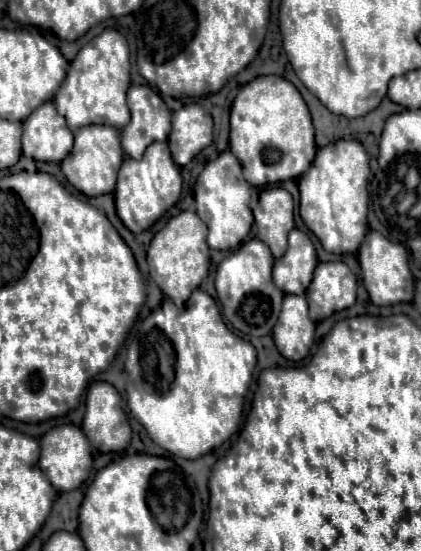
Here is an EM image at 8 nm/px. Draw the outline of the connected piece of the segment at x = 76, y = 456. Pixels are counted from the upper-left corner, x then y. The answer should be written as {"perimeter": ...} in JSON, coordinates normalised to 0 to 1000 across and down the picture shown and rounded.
{"perimeter":[[[140,771],[126,775],[121,782],[112,782],[97,793],[97,829],[93,829],[93,851],[112,862],[112,869],[121,873],[121,880],[135,891],[173,891],[183,887],[216,855],[216,815],[211,815],[211,800],[207,793],[192,786],[192,775],[183,771]]]}

